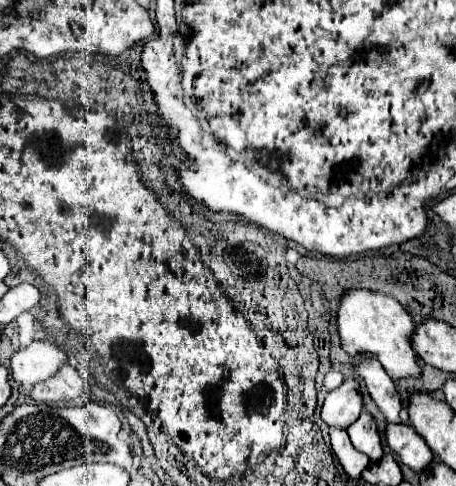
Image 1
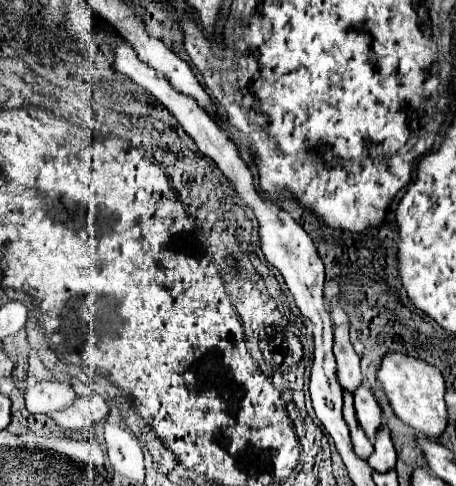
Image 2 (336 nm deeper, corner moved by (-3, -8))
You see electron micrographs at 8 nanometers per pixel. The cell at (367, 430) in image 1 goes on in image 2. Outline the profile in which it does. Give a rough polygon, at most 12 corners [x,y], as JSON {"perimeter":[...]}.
{"perimeter":[[368,388],[354,392],[360,426],[374,440],[382,410]]}

